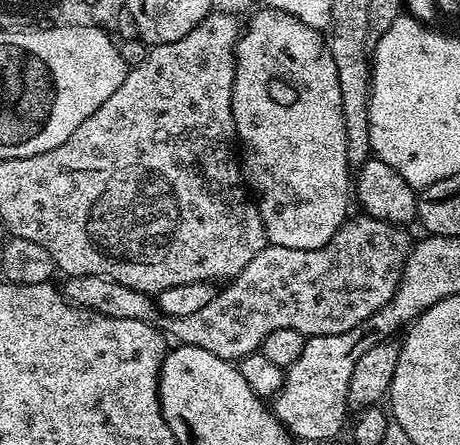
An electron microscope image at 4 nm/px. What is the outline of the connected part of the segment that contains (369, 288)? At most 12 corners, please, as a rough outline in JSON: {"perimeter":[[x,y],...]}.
{"perimeter":[[350,216],[323,247],[266,244],[192,315],[103,275],[65,300],[234,363],[271,331],[366,324],[411,240]]}

